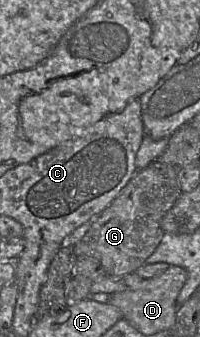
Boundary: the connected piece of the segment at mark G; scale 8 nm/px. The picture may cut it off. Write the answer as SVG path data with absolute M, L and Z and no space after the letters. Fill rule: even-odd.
M145 134L136 154L137 171L111 204L83 229L82 237L73 245L77 257L98 259L106 275L110 276L135 272L145 264L146 259L155 251L163 238L164 232L160 226L163 216L173 207L182 193L176 176L178 168L156 161L164 153L166 146L167 139L155 140Z

